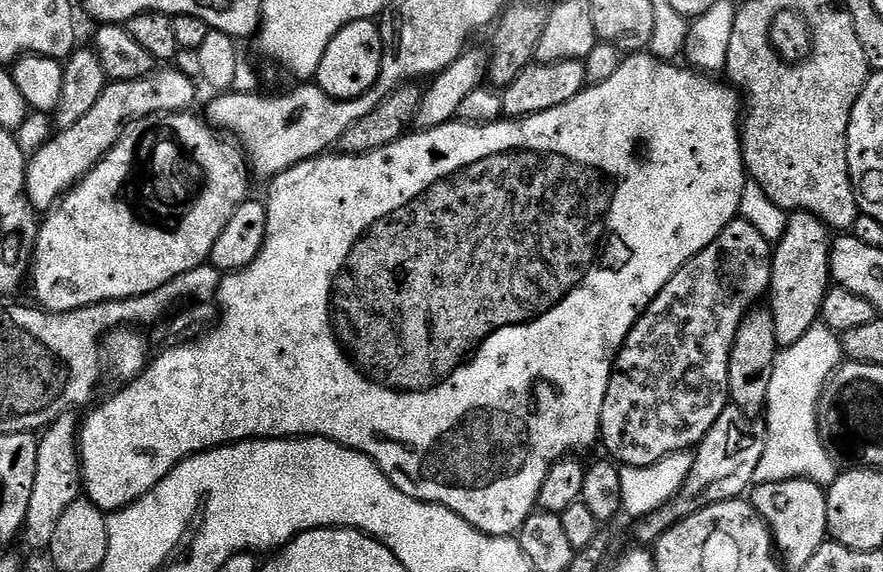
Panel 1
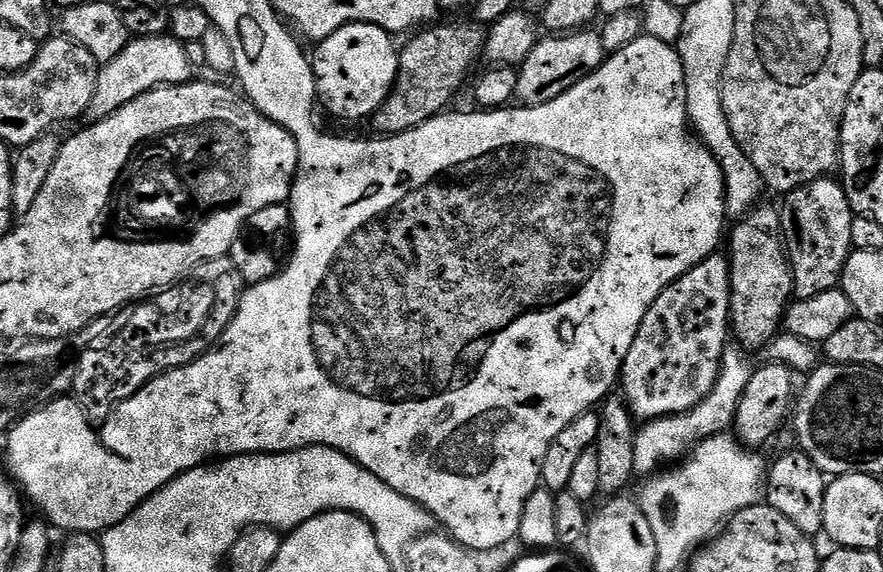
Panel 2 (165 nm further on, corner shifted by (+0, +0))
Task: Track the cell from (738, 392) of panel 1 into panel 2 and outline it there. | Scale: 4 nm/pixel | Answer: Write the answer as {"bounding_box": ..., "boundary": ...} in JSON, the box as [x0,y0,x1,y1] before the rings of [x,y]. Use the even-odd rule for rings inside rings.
{"bounding_box":[726,206,793,349],"boundary":[[[757,206],[748,215],[731,225],[726,240],[726,255],[730,266],[730,332],[741,349],[767,349],[776,339],[784,322],[784,313],[793,303],[792,267],[788,264],[788,252],[784,248],[784,231],[780,225],[780,213],[775,207]]]}

